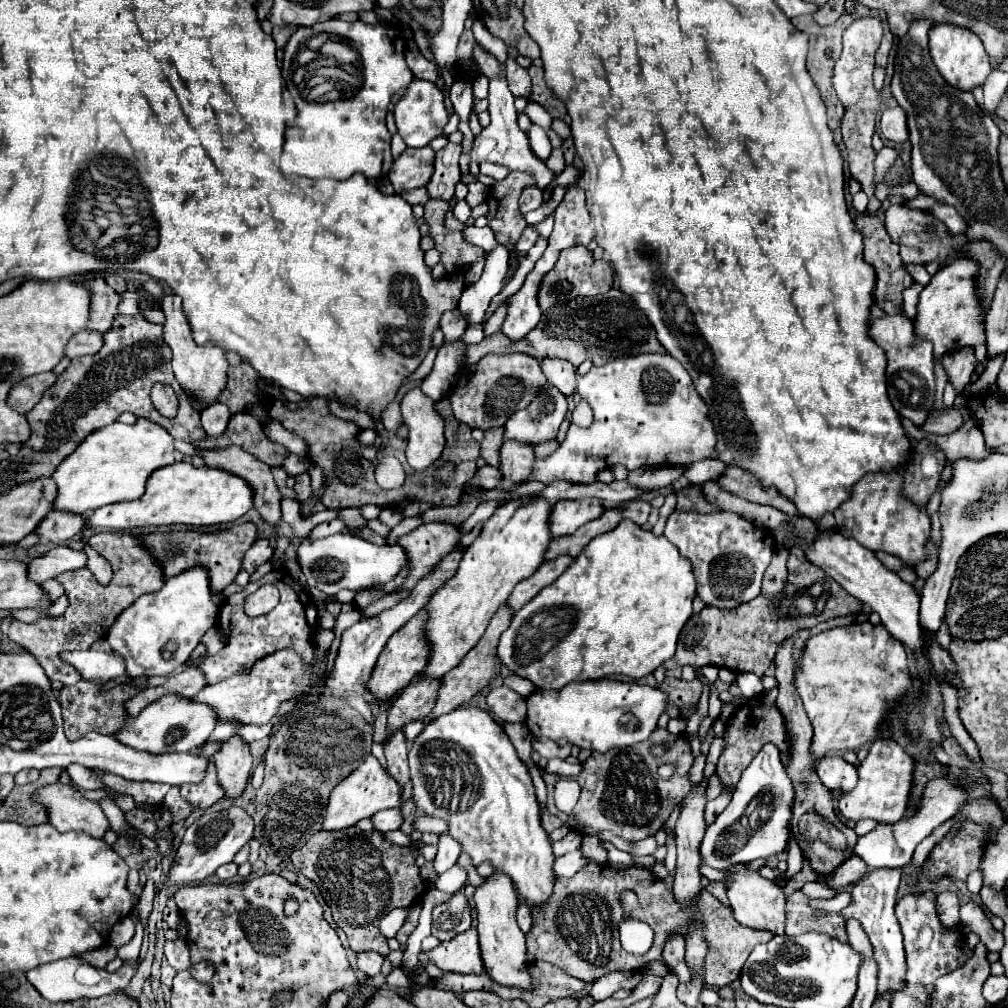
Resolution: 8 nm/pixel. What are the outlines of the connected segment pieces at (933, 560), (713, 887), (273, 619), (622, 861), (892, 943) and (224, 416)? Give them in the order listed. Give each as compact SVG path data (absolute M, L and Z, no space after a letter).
M928 542L926 545L927 559L921 562L915 569L918 576L922 578L928 578L937 568L937 549L932 542Z
M712 881L709 883L705 889L714 895L719 901L721 901L726 906L729 906L728 897L725 890L725 885L723 882Z
M277 568L267 578L271 584L275 584L281 590L281 602L263 616L251 618L245 614L245 594L237 592L227 598L227 604L233 608L231 616L231 634L223 650L219 650L215 656L207 656L199 666L207 676L209 684L221 682L233 674L247 672L259 658L265 658L271 652L277 652L281 648L295 648L307 664L313 664L313 630L317 628L317 606L311 596L291 578L291 574L285 568Z
M603 844L607 848L607 866L615 868L615 870L625 870L625 868L631 868L633 866L633 856L627 854L627 852L621 852L609 844Z
M871 870L861 882L851 888L853 902L841 914L845 918L857 918L875 950L875 958L879 964L879 996L887 990L895 992L901 988L905 980L905 950L903 950L903 936L895 916L895 902L897 902L897 888L901 882L899 870Z
M213 404L209 410L201 412L201 422L205 432L209 432L209 436L221 436L221 432L225 432L227 424L229 424L231 412L225 404Z

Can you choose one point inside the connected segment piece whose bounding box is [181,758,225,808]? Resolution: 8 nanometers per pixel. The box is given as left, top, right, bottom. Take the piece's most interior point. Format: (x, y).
(202, 795)

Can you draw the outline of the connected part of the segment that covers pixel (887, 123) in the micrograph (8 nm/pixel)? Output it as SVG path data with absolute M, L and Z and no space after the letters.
M901 106L887 108L879 120L881 136L893 142L905 142L909 138L909 128L905 124L905 110Z

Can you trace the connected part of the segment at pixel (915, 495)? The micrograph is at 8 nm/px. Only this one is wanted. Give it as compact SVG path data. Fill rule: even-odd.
M919 442L913 446L913 460L905 466L903 474L903 494L917 506L927 508L931 496L935 494L941 476L925 476L921 470L921 458L923 454L933 454L939 464L945 464L945 456L939 448L935 448L929 442Z

